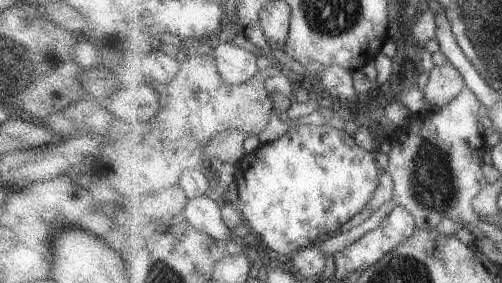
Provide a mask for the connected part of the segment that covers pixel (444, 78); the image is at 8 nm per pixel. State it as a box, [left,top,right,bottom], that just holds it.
[424,62,467,108]

